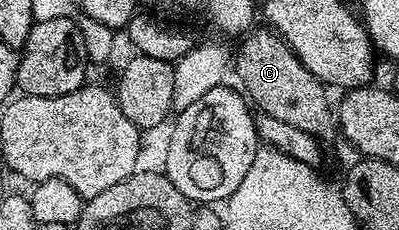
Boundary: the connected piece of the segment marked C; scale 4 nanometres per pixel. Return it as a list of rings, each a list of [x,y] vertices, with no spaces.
[[[263,29],[245,33],[240,51],[234,54],[234,74],[244,85],[243,93],[252,97],[251,105],[260,114],[269,114],[286,124],[294,124],[294,128],[302,128],[302,132],[310,132],[310,136],[315,138],[327,140],[337,137],[338,122],[334,117],[333,103],[332,106],[328,103],[329,91],[324,83],[316,79],[314,72],[310,72],[302,60],[298,60],[281,34]]]

